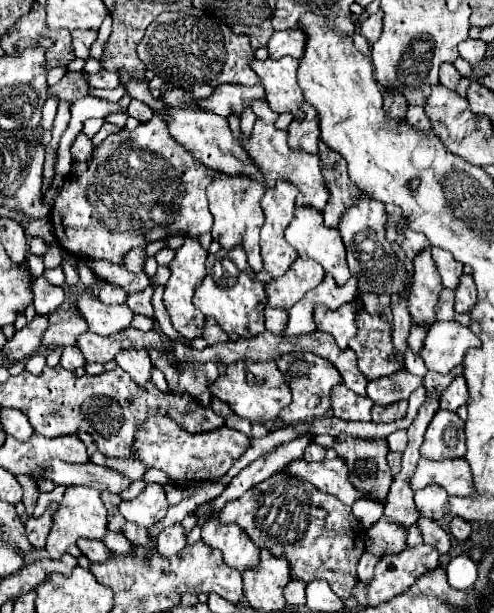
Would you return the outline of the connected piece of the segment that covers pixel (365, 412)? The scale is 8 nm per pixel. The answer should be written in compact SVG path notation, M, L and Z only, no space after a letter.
M344 384L334 386L334 396L332 396L332 414L336 418L348 420L348 418L366 418L370 420L370 410L374 402L368 396L358 396Z

